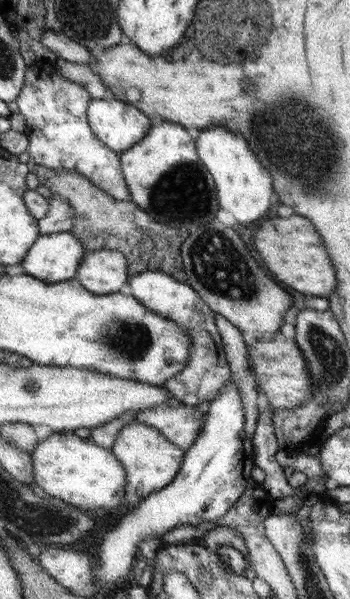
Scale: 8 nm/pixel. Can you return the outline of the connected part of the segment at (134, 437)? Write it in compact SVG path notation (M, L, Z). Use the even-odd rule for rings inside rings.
M138 420L120 431L115 439L115 445L110 450L119 458L127 471L125 501L130 503L130 509L138 506L146 497L170 485L181 470L186 455L183 448L176 447L176 444L172 443L163 432Z

